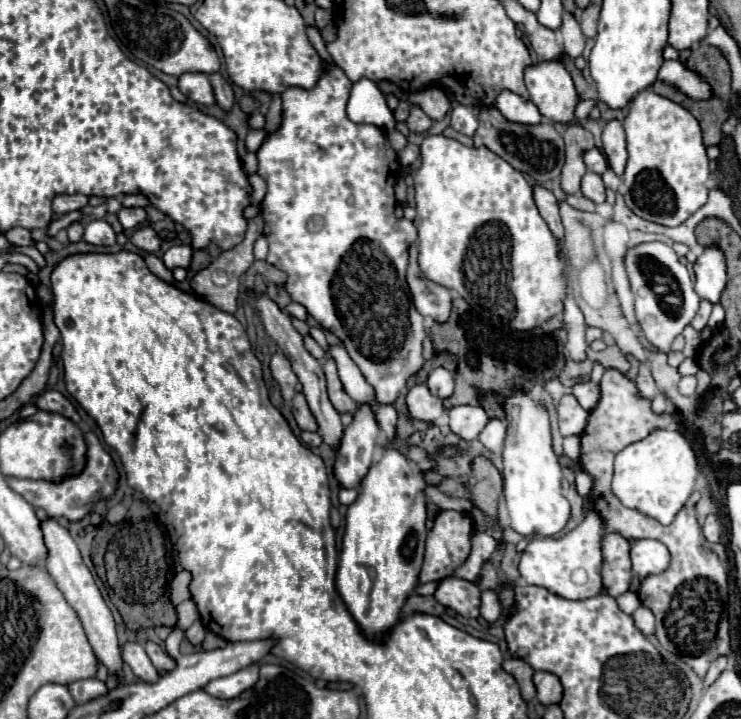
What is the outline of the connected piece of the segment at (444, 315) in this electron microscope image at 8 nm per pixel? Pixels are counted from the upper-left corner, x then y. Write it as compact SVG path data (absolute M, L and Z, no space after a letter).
M412 246L406 280L408 280L410 292L412 292L414 306L422 316L430 316L436 322L446 322L450 316L450 310L452 310L452 294L448 288L428 280L422 274L422 270L418 268L416 256L418 256L418 250L416 250L416 246Z

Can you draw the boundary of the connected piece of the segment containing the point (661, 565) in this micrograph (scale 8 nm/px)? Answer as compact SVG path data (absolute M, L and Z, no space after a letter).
M636 540L632 544L632 570L640 578L660 574L670 564L668 548L658 540Z

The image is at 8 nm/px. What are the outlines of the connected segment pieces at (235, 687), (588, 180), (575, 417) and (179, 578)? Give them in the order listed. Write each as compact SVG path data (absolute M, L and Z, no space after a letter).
M250 664L248 668L242 668L230 676L216 678L216 680L208 682L204 690L210 696L230 700L230 698L236 698L238 694L242 694L244 690L252 688L256 682L258 682L258 664Z
M586 172L584 174L584 178L582 178L582 194L586 198L590 198L596 204L602 204L604 198L606 198L604 190L606 188L604 188L604 182L602 182L600 176L596 176L594 172Z
M572 394L564 396L558 404L558 422L560 422L560 434L562 436L580 436L588 422L588 412L582 410L582 406L576 402Z
M178 570L174 574L174 578L170 580L170 600L174 606L178 606L180 602L190 598L188 582L190 582L190 572L186 572L186 570Z

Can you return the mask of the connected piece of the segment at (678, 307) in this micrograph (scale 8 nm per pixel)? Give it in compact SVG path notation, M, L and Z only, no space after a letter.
M646 242L628 248L624 266L634 294L634 314L644 332L644 338L660 352L670 352L672 340L692 322L700 306L700 296L694 292L688 268L680 262L672 246L664 242Z

